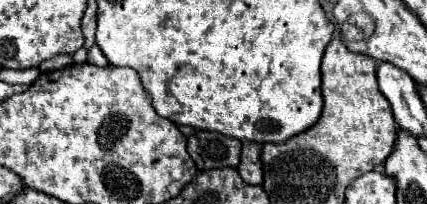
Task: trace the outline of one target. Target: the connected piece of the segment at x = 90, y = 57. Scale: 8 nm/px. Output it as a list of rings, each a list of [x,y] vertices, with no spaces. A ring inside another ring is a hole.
[[[96,44],[88,50],[87,61],[99,67],[105,67],[109,64],[101,49]]]

